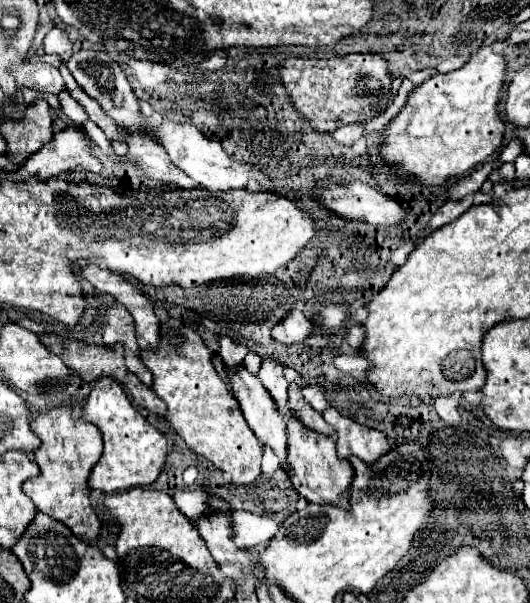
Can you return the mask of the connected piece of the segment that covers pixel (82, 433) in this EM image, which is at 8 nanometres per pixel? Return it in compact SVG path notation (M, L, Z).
M68 398L48 412L38 412L30 422L30 428L42 440L40 448L34 450L40 474L26 480L22 492L32 498L40 512L64 522L76 536L86 542L94 540L100 530L100 520L90 508L88 476L102 456L102 434L98 432L98 426L82 420L82 406L76 398Z

